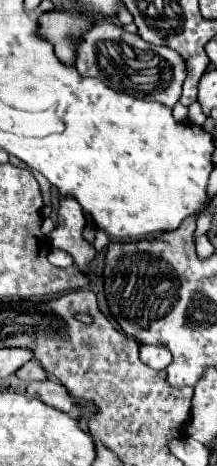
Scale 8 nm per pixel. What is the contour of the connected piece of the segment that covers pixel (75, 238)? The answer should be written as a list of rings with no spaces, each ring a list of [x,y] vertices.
[[[71,195],[61,197],[59,211],[57,211],[57,225],[49,235],[51,245],[67,251],[75,259],[75,265],[87,273],[87,265],[93,259],[95,249],[93,245],[85,243],[81,235],[83,227],[85,227],[85,215],[79,203],[75,203]]]

